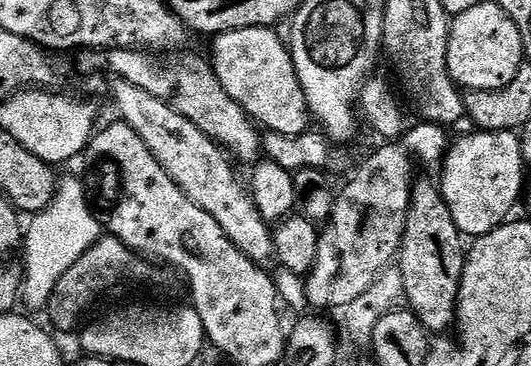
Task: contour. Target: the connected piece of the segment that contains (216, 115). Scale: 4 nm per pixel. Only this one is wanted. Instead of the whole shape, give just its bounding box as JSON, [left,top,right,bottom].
[77,50,263,164]

